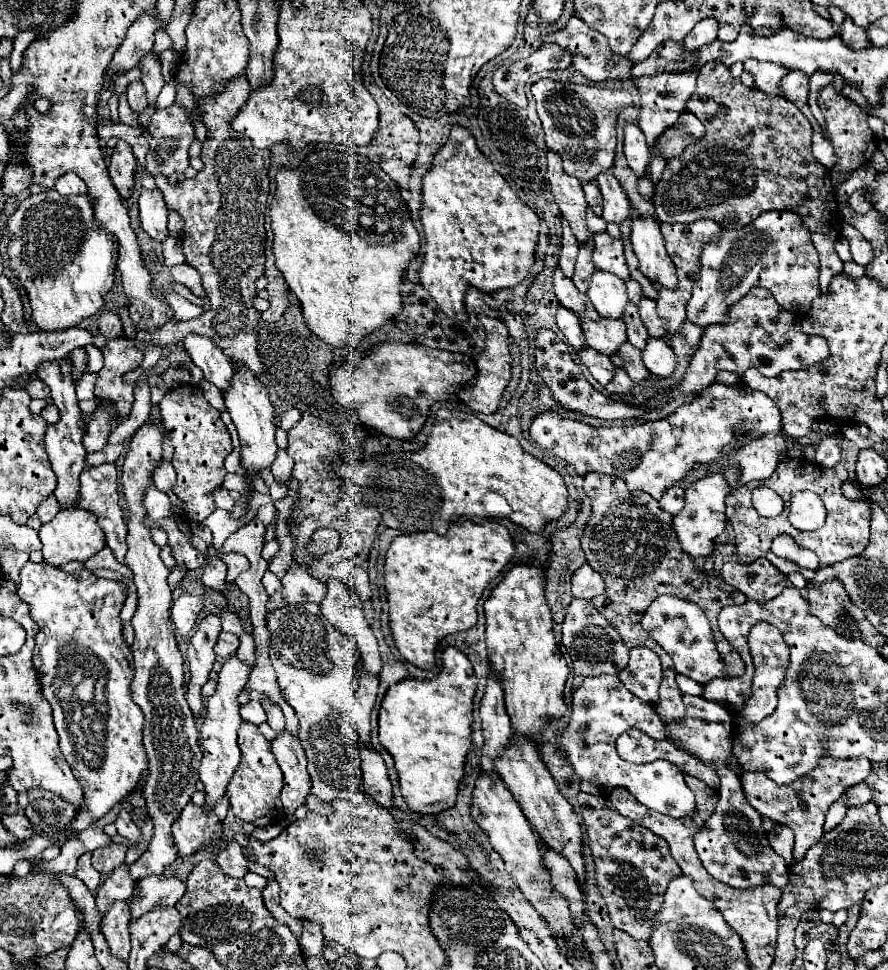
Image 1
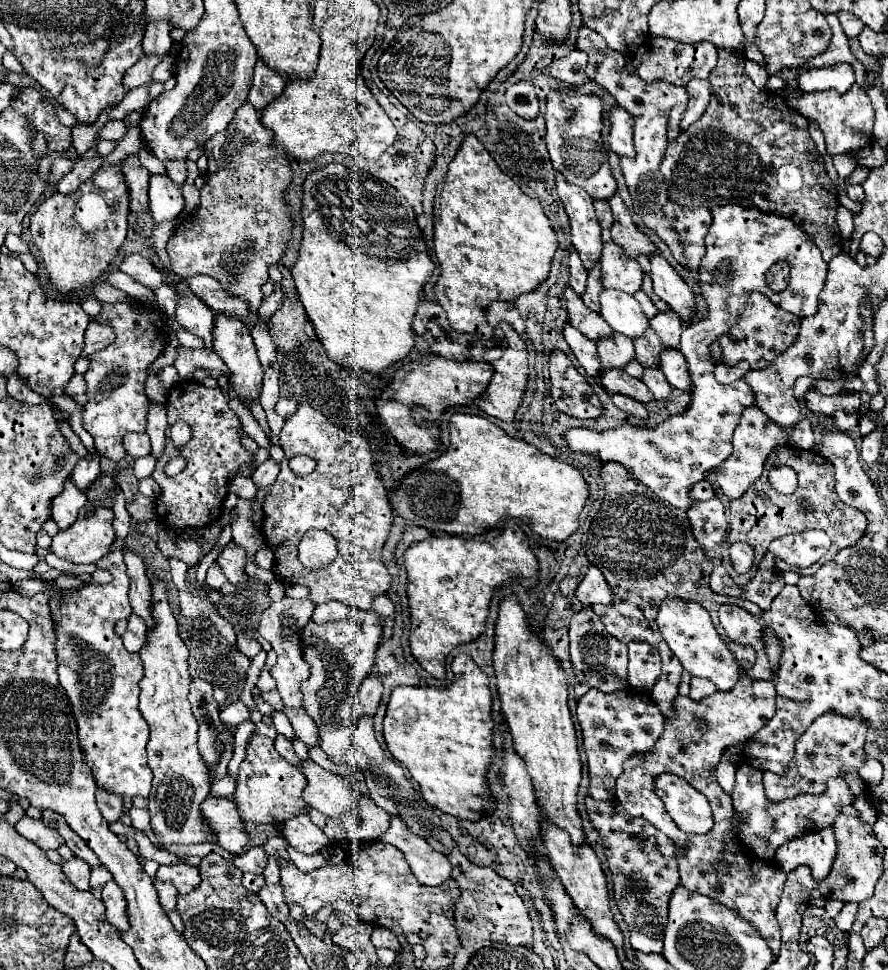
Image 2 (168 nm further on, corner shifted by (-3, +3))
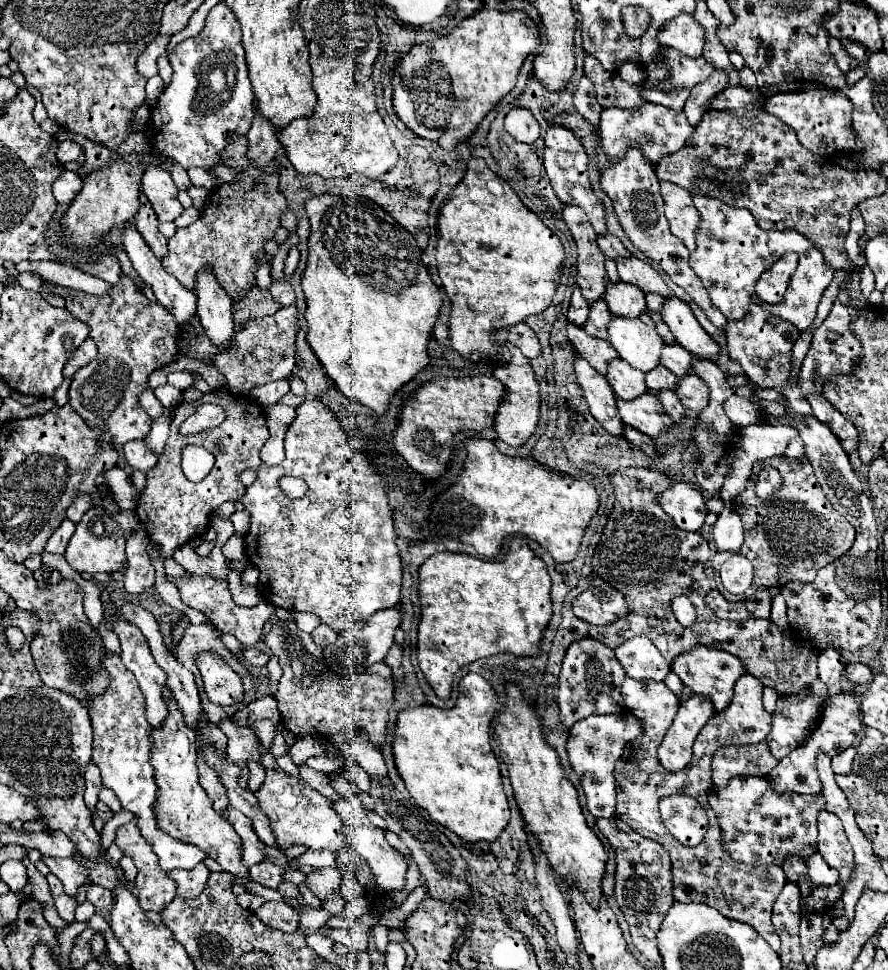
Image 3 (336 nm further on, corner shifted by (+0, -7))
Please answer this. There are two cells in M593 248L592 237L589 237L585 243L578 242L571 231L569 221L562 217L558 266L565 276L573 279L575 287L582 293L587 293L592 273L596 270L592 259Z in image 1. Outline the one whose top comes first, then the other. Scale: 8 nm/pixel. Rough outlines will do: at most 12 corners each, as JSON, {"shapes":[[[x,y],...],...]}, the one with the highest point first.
{"shapes":[[[562,217],[558,266],[573,277],[580,242]],[[594,240],[580,243],[572,279],[587,293],[592,273]]]}

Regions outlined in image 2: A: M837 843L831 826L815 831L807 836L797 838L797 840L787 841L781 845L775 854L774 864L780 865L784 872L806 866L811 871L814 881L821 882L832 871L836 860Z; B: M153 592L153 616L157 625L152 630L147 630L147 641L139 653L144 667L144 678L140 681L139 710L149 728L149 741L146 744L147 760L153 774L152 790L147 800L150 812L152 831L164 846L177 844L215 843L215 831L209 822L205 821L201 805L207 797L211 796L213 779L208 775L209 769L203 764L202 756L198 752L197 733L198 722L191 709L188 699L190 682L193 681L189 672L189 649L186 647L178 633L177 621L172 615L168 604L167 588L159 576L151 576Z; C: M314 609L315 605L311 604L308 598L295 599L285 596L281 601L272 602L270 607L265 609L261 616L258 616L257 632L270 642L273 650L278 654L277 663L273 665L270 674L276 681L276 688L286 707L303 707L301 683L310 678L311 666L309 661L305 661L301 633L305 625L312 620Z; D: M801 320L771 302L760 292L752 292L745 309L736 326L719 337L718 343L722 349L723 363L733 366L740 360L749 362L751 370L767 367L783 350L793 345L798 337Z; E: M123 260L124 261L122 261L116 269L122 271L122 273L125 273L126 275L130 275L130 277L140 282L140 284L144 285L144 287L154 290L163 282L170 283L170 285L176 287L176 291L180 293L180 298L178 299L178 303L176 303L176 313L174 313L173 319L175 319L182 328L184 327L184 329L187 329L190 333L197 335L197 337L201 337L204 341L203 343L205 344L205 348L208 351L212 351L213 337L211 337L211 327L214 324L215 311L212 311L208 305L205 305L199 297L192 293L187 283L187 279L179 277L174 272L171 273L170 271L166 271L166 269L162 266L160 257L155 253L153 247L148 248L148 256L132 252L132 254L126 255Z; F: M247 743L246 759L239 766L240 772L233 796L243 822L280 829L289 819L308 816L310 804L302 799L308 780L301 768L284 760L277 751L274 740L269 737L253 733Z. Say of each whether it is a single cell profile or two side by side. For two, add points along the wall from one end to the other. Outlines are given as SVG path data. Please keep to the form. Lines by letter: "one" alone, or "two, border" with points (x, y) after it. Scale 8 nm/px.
A: one
B: one
C: one
D: one
E: two, border (148, 256), (148, 260), (161, 275), (163, 281)
F: one

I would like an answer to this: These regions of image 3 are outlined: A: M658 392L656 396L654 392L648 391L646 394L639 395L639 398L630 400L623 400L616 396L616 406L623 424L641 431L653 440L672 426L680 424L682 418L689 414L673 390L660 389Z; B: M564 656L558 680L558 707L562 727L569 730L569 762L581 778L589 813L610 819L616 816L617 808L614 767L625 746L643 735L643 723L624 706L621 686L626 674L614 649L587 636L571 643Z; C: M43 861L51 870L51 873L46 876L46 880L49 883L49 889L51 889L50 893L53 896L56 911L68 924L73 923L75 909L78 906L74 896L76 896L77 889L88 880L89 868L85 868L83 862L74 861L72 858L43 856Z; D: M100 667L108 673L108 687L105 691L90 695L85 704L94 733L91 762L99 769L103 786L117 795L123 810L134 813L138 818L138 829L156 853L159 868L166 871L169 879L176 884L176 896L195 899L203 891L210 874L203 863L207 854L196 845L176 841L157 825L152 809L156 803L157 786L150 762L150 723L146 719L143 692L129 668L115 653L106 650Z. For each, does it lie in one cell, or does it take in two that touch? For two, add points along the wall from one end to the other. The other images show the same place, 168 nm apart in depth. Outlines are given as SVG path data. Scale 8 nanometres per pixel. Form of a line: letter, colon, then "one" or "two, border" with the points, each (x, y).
A: two, border (657, 396), (662, 409), (675, 424)
B: two, border (625, 710), (586, 715), (579, 718), (570, 727), (570, 730)
C: two, border (51, 873), (57, 877), (62, 887), (73, 897)
D: two, border (202, 862), (199, 862), (192, 868), (174, 869), (167, 872)

